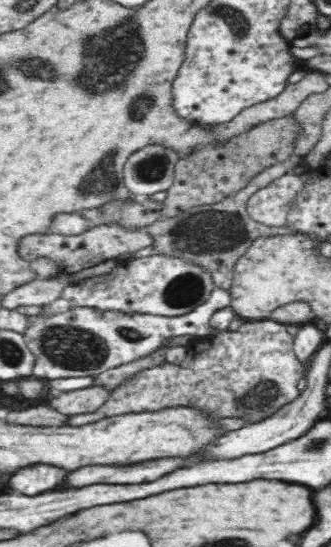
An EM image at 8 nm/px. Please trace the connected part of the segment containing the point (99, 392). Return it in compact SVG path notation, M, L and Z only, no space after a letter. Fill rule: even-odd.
M89 386L75 391L57 393L49 405L63 417L96 412L109 399L109 391L101 386Z

